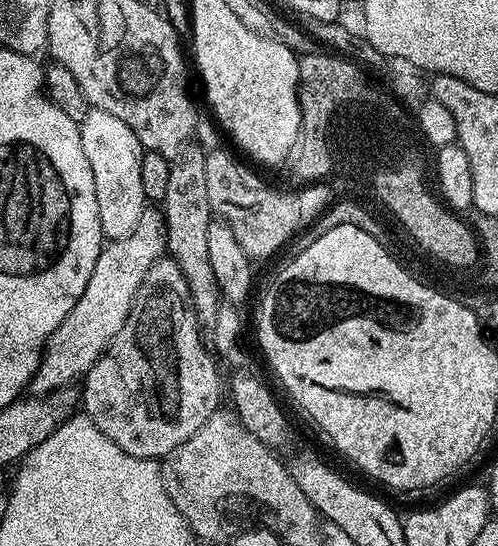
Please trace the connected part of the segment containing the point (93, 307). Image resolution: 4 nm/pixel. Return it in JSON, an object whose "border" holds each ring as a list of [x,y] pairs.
{"border":[[[146,207],[135,230],[131,230],[127,238],[108,241],[102,247],[99,258],[95,258],[95,270],[91,270],[91,278],[87,278],[87,286],[83,286],[83,294],[79,294],[65,321],[45,343],[45,351],[28,386],[32,395],[45,396],[60,388],[76,385],[91,370],[91,366],[95,366],[119,330],[123,330],[143,277],[147,275],[147,270],[151,270],[153,263],[167,252],[165,218],[158,209],[156,212],[153,208],[156,207]]]}

